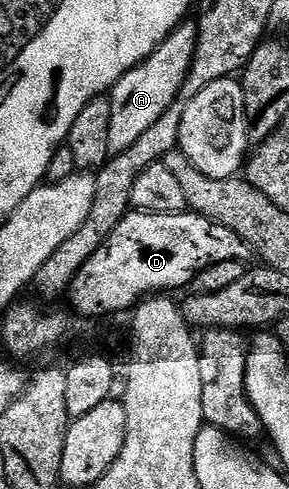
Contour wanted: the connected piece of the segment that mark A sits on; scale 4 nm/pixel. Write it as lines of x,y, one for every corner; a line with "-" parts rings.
187,20
177,26
136,69
129,70
123,78
109,91
108,97
112,104
112,124
108,124
108,148
111,155
124,152
124,148
132,148
136,140
140,140
143,132
148,132
170,105
178,100
178,93
186,74
192,64
192,56
198,39
198,27
193,21

